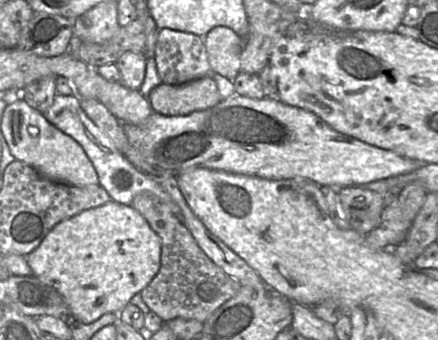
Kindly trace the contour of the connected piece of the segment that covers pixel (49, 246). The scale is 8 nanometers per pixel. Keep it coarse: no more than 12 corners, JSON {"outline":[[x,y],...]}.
{"outline":[[110,200],[26,255],[70,320],[120,312],[155,277],[161,239]]}

